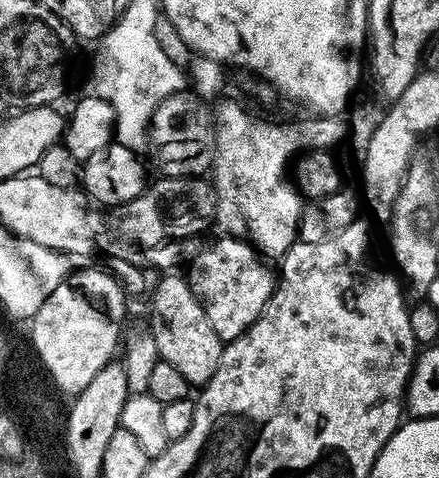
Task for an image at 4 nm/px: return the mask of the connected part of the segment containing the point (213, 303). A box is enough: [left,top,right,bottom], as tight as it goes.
[189,235,276,343]

